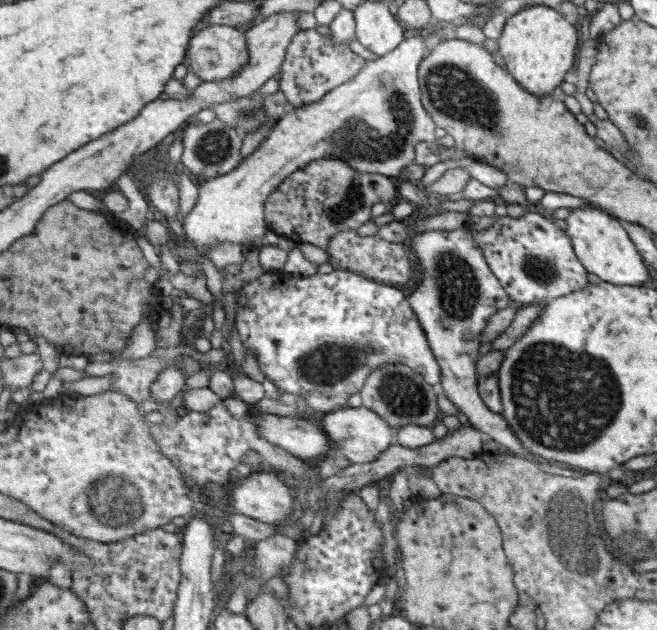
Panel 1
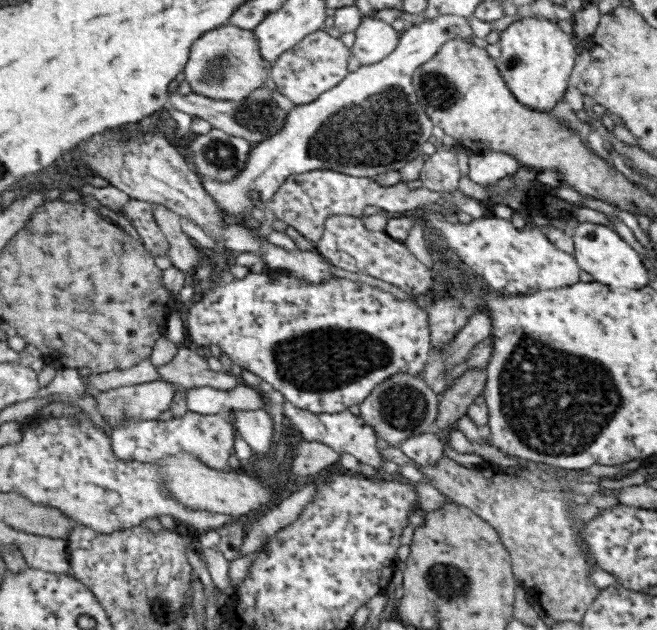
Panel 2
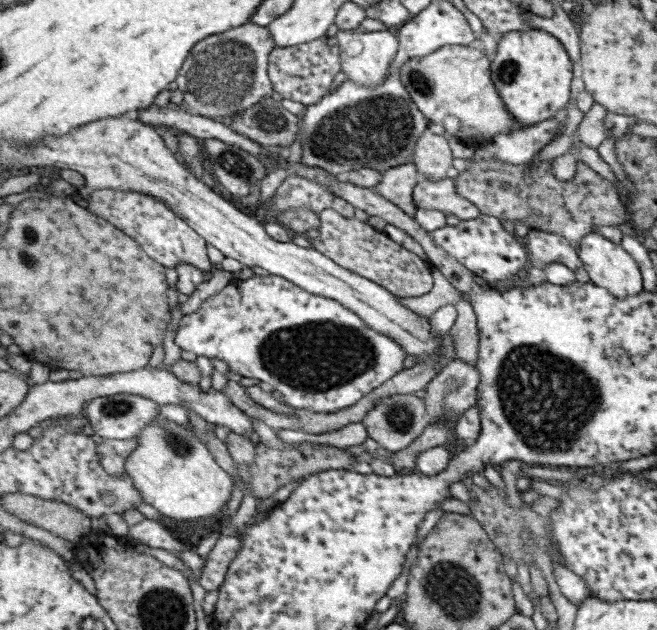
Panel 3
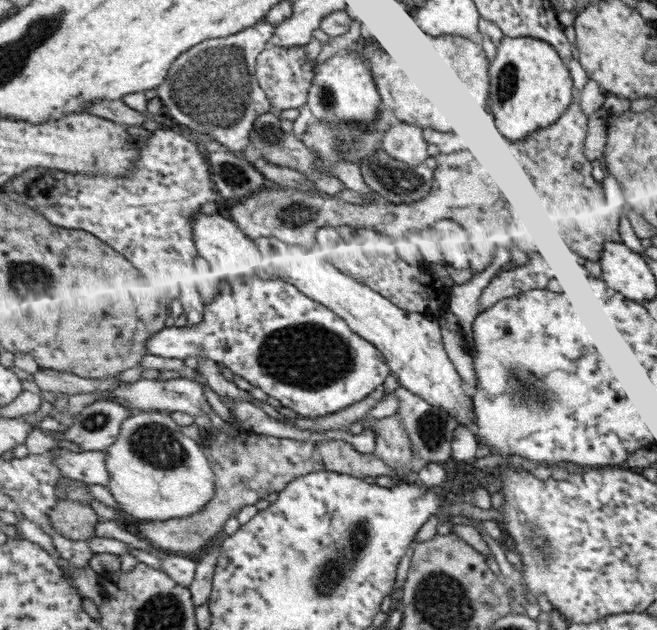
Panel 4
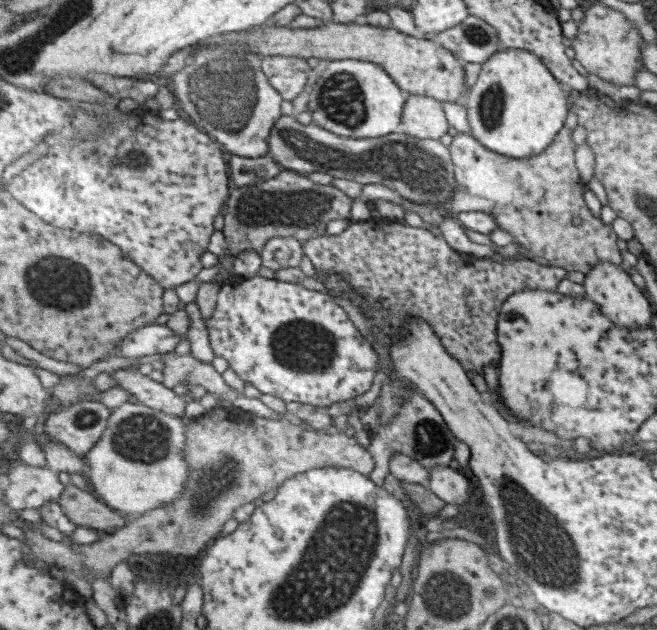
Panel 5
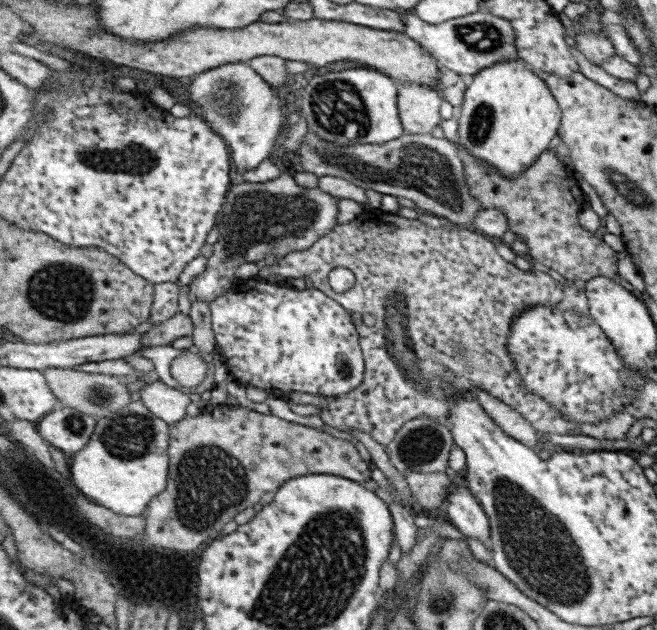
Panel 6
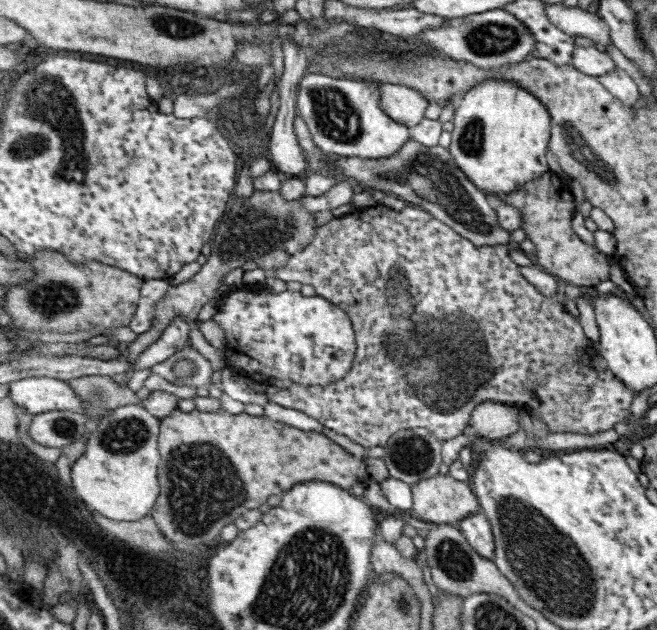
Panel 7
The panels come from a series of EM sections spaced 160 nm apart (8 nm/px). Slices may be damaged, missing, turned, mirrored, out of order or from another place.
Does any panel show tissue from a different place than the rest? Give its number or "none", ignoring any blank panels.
none

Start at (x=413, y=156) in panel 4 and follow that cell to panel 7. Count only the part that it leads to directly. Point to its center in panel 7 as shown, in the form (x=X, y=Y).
(x=407, y=106)

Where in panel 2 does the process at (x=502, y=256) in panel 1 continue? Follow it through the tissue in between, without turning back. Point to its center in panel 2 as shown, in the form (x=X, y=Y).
(x=512, y=261)

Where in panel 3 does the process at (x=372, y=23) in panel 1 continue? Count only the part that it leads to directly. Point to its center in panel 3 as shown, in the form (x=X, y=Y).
(x=367, y=57)

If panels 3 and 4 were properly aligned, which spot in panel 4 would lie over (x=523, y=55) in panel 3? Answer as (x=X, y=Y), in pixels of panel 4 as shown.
(x=527, y=49)

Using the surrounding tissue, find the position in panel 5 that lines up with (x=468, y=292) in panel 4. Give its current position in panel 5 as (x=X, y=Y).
(x=475, y=284)

